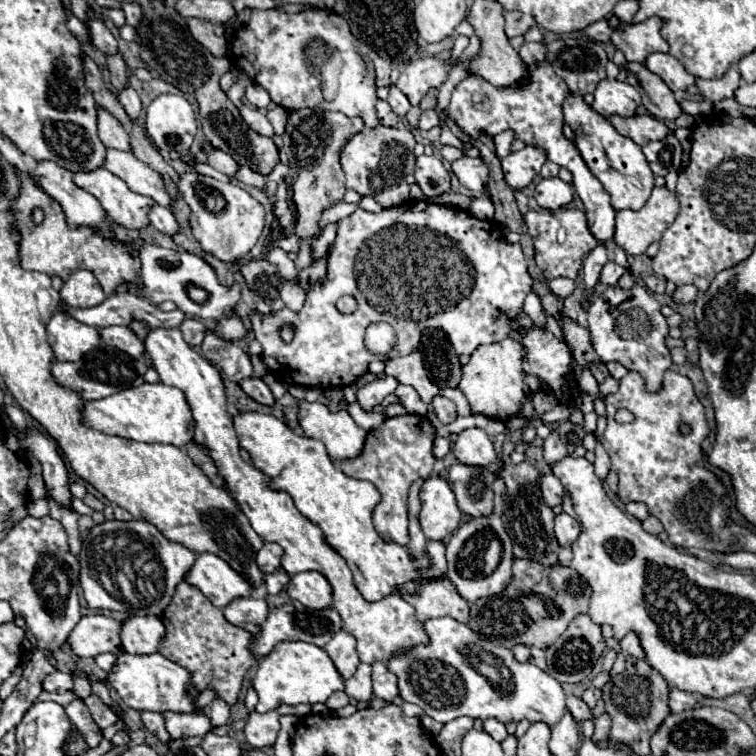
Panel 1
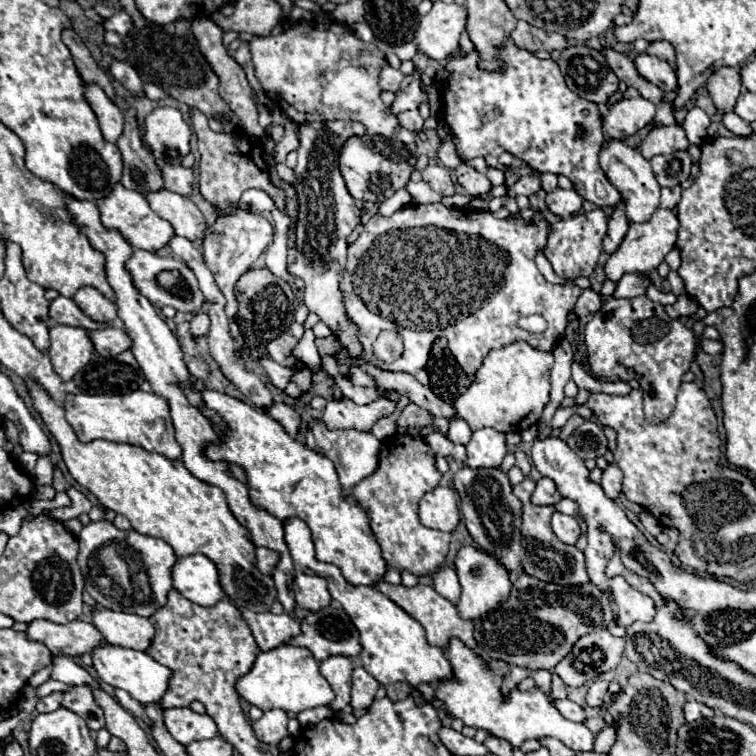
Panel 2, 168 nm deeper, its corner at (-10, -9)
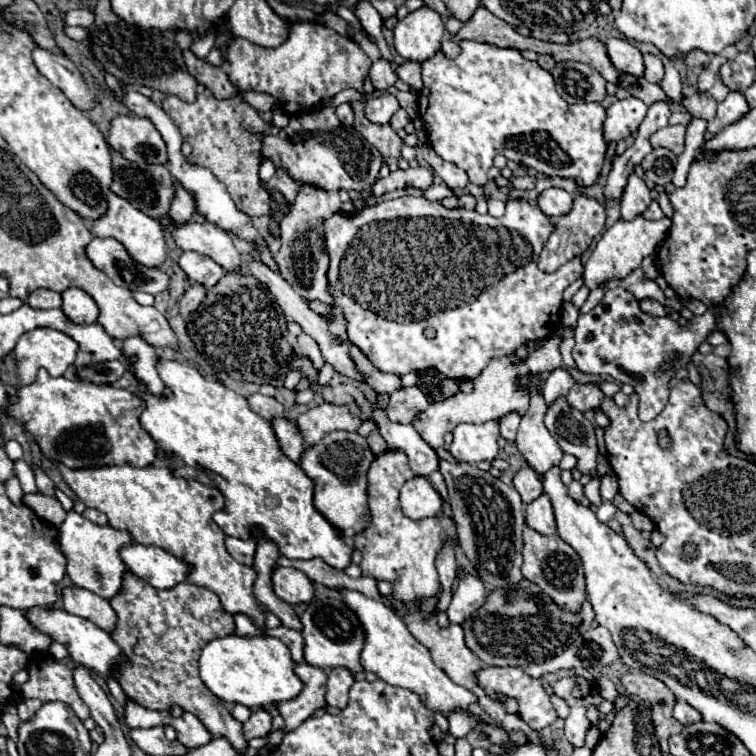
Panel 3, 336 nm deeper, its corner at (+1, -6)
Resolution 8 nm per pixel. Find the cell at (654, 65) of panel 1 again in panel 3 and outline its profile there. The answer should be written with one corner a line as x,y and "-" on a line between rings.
608,39
606,51
608,51
608,57
612,59
616,69
620,69
628,75
636,75
636,77
644,75
642,53
630,41
626,41
626,39

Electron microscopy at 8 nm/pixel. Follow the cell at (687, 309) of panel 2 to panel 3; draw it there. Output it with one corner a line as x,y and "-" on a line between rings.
644,299
644,301
640,301
640,307
642,307
644,313
654,315
654,317
664,317
664,315
666,315
664,305
658,303
658,301
652,301
652,299

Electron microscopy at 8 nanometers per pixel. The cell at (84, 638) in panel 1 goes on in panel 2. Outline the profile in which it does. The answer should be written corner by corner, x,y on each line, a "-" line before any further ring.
33,620
25,630
29,640
45,644
53,656
65,654
77,658
83,652
91,652
95,644
103,644
103,636
95,632
89,622
73,620
67,624
55,624
51,620

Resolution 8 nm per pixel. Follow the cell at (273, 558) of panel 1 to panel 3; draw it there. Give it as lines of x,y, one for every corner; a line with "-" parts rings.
226,537
226,549
228,549
228,553
230,553
236,561
240,561
240,563
252,567
254,551
256,551
256,541
254,541
254,539

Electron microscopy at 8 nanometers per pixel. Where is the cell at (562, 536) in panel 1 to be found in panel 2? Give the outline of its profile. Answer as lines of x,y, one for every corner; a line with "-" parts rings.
553,512
551,516
551,528
555,532
555,536
565,542
565,544
575,544
581,530
579,530
579,524
573,516
567,516
567,514
561,514
561,512

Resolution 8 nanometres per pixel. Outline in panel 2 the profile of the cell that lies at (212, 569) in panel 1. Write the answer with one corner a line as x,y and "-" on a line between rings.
203,554
177,558
171,568
173,588
199,606
211,606
225,598
217,578
217,568

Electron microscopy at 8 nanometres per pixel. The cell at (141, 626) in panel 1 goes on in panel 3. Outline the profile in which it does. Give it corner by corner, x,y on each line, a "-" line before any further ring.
82,587
64,589
62,603
68,613
92,621
106,633
112,633
112,629
116,629
116,611
110,607
106,599
94,595
88,589

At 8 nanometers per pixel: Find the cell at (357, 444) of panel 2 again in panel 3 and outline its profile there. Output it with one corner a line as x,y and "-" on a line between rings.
350,431
326,433
316,445
308,447
300,459
300,467
308,477
314,479
314,505
316,509
338,529
344,537
360,533
368,525
368,505
366,505
366,473
374,459
368,443
362,435

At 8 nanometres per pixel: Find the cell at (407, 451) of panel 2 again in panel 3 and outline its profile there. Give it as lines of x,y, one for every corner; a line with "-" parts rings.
388,449
386,453
378,455
368,471
370,525
354,537
354,547
362,553
362,575
390,581
394,585
394,599
402,603
418,601
422,597
432,597
438,593
440,581
434,567
434,557
440,551
442,537
456,535
453,519
443,513
417,521
408,519
402,513
398,493
400,487
414,477
420,475
408,465
408,457
404,451

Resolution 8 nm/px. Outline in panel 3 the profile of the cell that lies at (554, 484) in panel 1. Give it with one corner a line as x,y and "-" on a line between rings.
522,467
516,475
514,475
514,487
522,497
522,503
528,505
532,503
536,497
540,497
544,493
542,489
542,481
536,475
536,471
532,467

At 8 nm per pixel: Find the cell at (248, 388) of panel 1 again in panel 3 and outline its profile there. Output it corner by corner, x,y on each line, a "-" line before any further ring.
276,417
276,419
272,419
272,429
280,441
282,451
292,461
300,461
302,451
304,451
304,437
302,437
300,429
296,427
296,423
288,417

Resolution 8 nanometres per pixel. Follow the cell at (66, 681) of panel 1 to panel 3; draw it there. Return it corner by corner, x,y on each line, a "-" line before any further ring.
22,699
18,703
18,715
20,715
20,719
28,721
40,709
40,705
42,705
40,699

